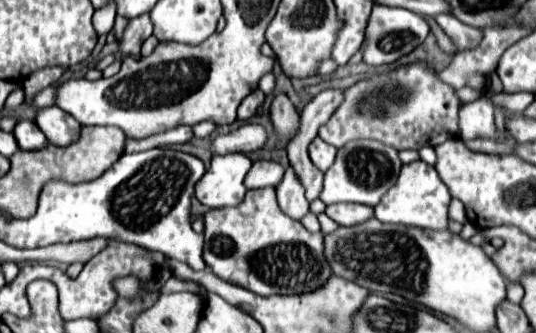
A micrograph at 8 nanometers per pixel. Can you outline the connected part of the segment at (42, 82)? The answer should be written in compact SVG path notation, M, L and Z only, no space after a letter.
M46 67L46 69L40 69L40 71L34 71L32 75L28 75L28 79L22 81L22 89L24 89L24 95L26 95L26 103L30 105L34 95L40 93L42 89L46 89L48 85L56 83L68 69L66 67Z

